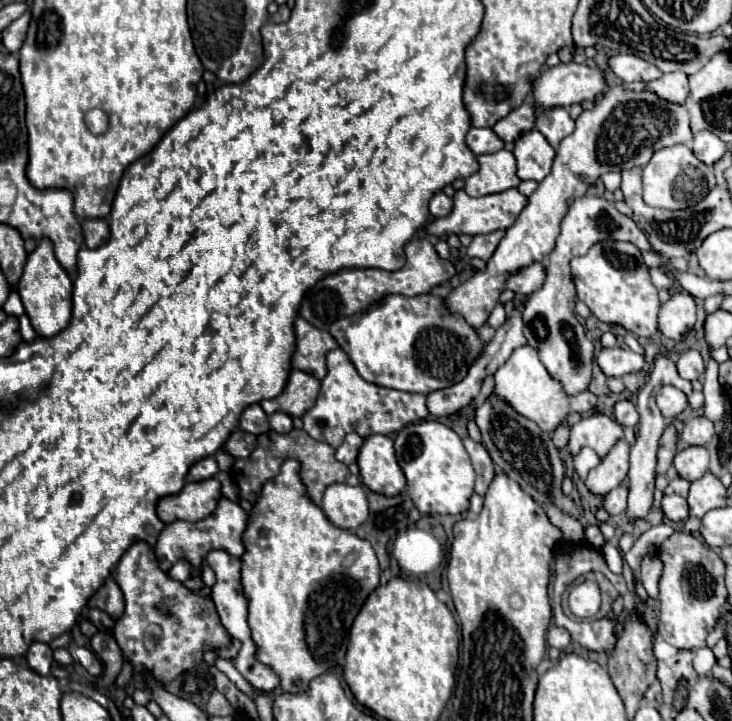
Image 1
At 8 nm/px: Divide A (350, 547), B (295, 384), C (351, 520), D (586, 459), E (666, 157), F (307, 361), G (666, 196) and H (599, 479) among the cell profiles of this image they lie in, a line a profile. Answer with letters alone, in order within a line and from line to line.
A
B
C
D
E G
F
H

